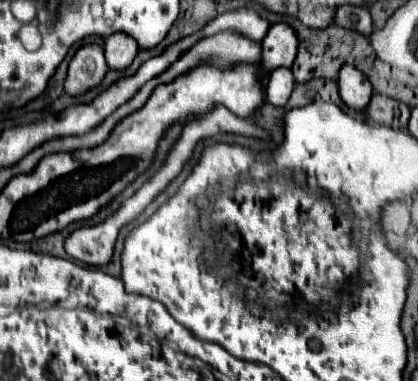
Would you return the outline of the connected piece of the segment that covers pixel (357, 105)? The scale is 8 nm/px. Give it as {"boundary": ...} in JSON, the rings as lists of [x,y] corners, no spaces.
{"boundary":[[[342,65],[338,73],[338,87],[340,97],[346,105],[350,105],[352,109],[366,109],[372,97],[372,85],[362,71],[352,65]]]}

